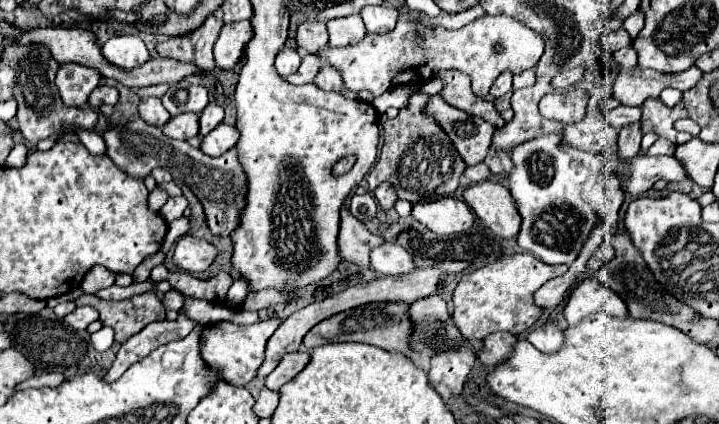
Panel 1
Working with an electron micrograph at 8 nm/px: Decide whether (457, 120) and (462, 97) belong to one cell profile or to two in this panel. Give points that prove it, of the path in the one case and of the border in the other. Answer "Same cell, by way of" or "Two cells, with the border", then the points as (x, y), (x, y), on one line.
Two cells, with the border (440, 94), (441, 98), (448, 105), (461, 109), (470, 115), (481, 117), (495, 128)

